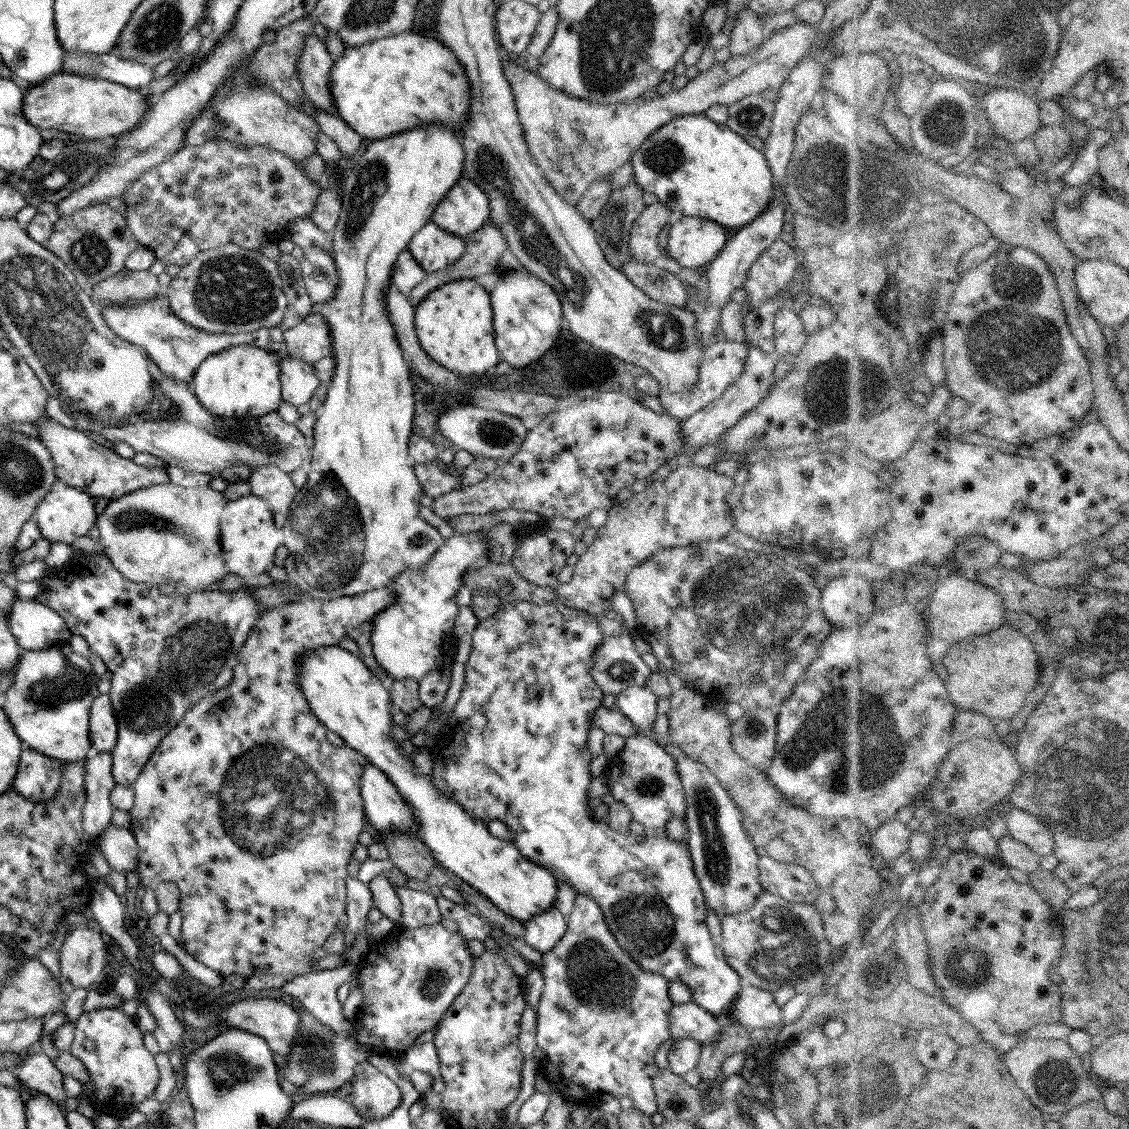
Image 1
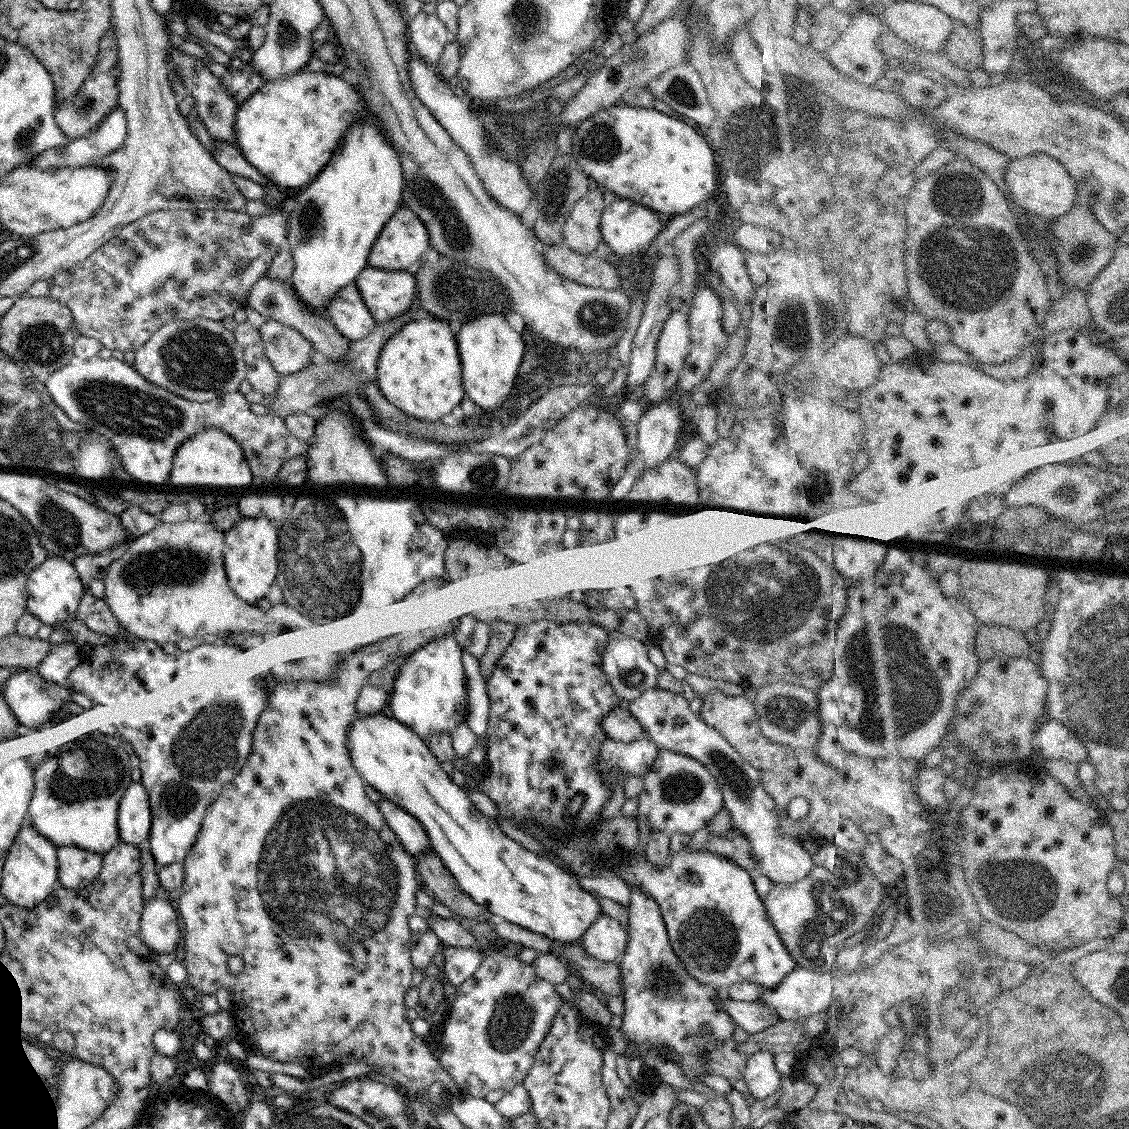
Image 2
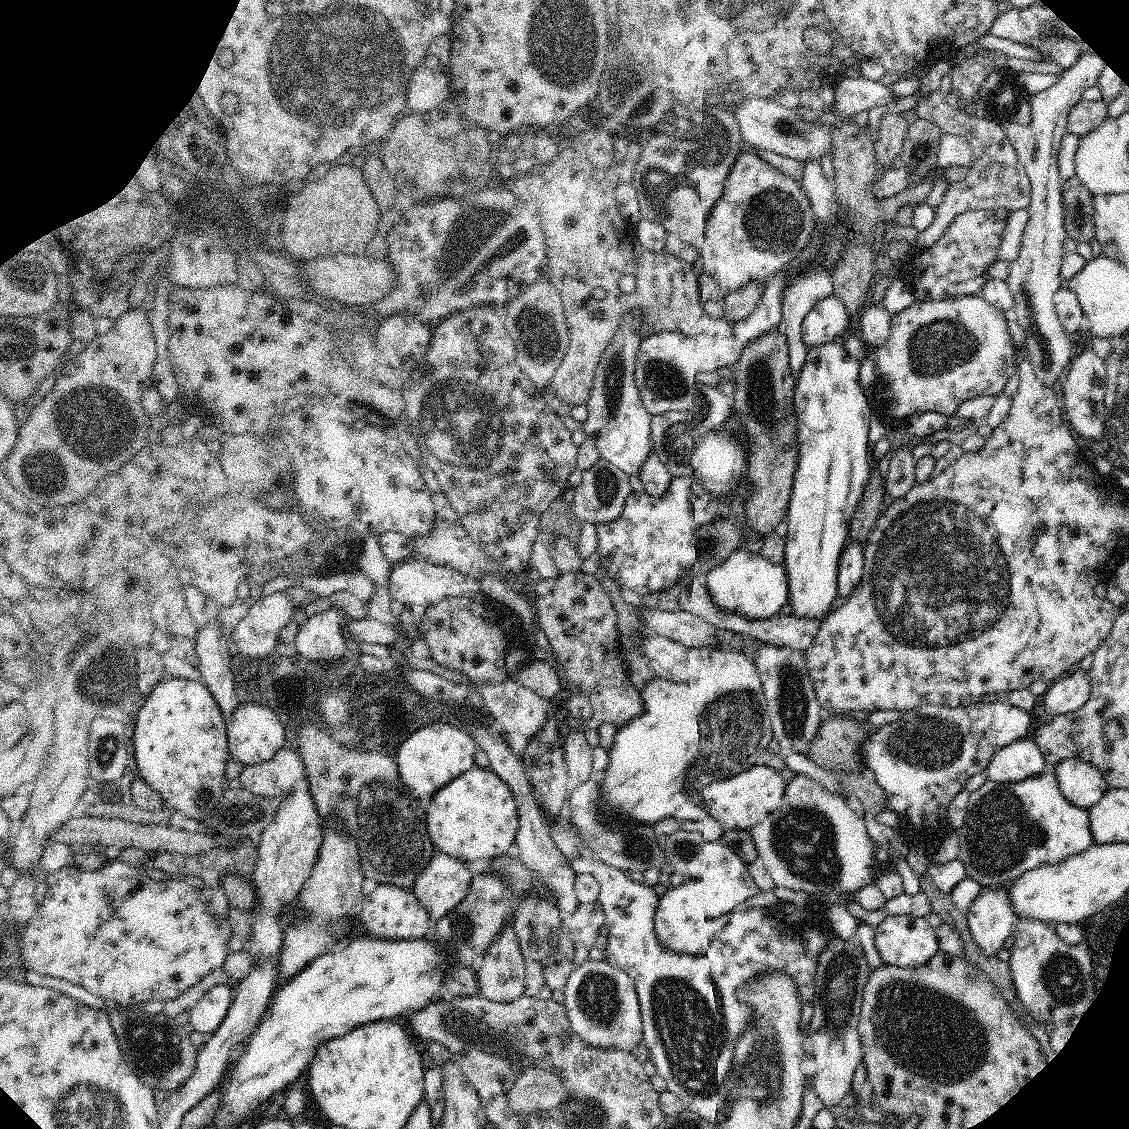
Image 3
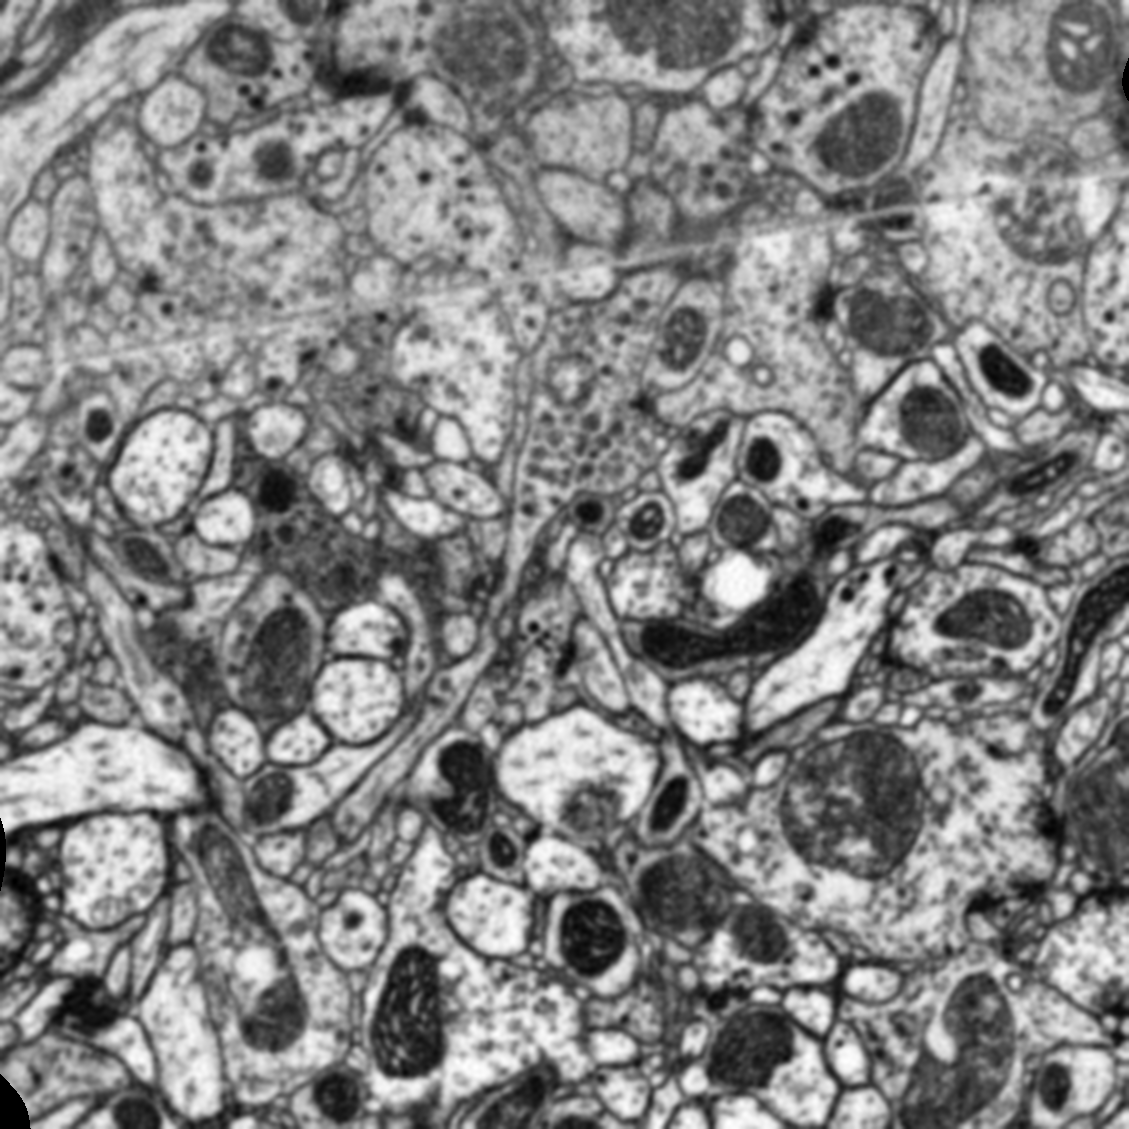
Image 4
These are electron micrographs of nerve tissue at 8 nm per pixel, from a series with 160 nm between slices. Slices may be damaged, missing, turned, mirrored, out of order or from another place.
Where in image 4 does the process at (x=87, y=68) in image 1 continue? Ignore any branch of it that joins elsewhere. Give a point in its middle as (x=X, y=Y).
(x=116, y=981)

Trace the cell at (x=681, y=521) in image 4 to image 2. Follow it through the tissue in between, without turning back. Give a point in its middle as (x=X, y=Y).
(x=667, y=718)

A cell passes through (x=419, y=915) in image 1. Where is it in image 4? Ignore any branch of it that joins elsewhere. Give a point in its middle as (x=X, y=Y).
(x=858, y=706)

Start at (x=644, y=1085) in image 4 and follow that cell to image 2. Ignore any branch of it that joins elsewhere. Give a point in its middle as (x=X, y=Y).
(x=54, y=592)

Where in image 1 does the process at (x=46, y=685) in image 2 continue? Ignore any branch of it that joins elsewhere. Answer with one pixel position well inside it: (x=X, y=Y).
(x=35, y=627)

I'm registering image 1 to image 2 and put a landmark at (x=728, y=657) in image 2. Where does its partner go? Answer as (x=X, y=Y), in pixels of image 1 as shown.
(x=707, y=663)

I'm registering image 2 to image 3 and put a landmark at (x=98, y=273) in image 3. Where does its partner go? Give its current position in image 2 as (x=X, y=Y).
(x=1087, y=364)

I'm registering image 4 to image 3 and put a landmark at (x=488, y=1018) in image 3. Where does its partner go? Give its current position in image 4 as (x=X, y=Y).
(x=251, y=877)

